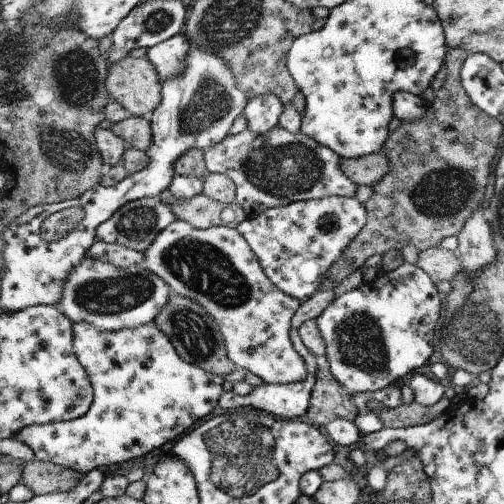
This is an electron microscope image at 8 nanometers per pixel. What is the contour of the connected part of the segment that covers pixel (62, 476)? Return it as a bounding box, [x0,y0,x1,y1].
[21,458,84,495]

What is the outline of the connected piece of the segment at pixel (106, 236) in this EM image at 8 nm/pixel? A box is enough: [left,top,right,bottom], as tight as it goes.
[96,196,177,253]

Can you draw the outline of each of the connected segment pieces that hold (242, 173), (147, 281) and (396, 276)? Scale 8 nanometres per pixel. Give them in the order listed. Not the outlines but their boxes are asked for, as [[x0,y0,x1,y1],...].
[[204,126,358,218],[57,257,172,330],[315,262,442,394]]

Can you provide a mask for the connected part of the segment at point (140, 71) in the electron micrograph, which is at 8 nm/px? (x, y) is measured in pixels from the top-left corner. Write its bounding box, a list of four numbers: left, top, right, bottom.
[110,56,161,117]

